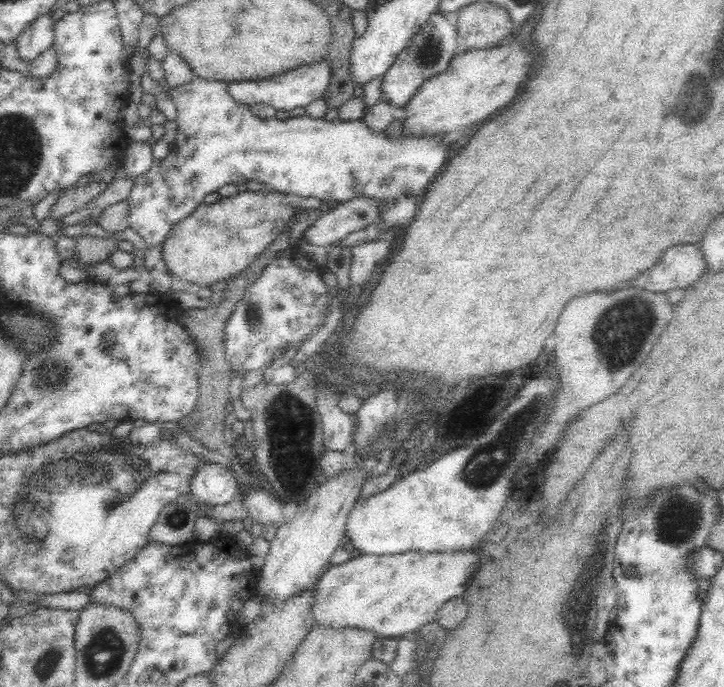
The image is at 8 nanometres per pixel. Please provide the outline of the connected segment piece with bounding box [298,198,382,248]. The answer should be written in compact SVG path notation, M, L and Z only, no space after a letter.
M356 198L340 203L335 210L324 209L320 218L302 232L298 244L316 248L334 245L350 232L376 224L380 220L380 208L382 205Z

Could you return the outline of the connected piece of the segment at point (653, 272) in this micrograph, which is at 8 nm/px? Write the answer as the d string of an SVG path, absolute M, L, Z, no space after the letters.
M680 243L672 246L656 266L632 280L632 286L665 293L672 289L686 289L703 274L704 259L697 246Z

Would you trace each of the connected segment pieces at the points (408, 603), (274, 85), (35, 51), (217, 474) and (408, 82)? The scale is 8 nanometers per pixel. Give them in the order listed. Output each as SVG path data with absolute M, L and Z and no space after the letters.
M476 546L469 548L448 548L446 550L408 550L400 554L359 555L344 563L330 565L319 580L317 597L313 606L318 623L340 627L352 625L376 632L378 637L401 638L409 632L421 630L426 624L435 622L438 611L453 598L468 590L469 582L481 567L481 555Z
M324 54L316 60L312 60L312 62L304 62L300 66L290 68L290 70L278 72L270 78L266 76L266 78L258 80L229 81L230 92L240 102L247 102L250 105L256 102L266 102L277 108L277 110L280 110L280 108L292 110L292 108L298 108L298 106L306 106L322 97L333 79L334 71L335 66L333 66L332 59L329 54Z
M50 14L33 20L17 38L18 57L28 65L53 45L53 21Z
M210 463L202 467L194 477L191 494L201 507L228 504L239 497L238 480L230 469Z
M442 12L434 13L418 28L416 34L406 42L406 46L396 56L396 60L388 66L388 70L380 77L380 96L386 98L387 102L395 111L401 111L419 92L421 86L438 73L448 70L452 59L457 55L456 48L459 36L457 25L450 24Z

